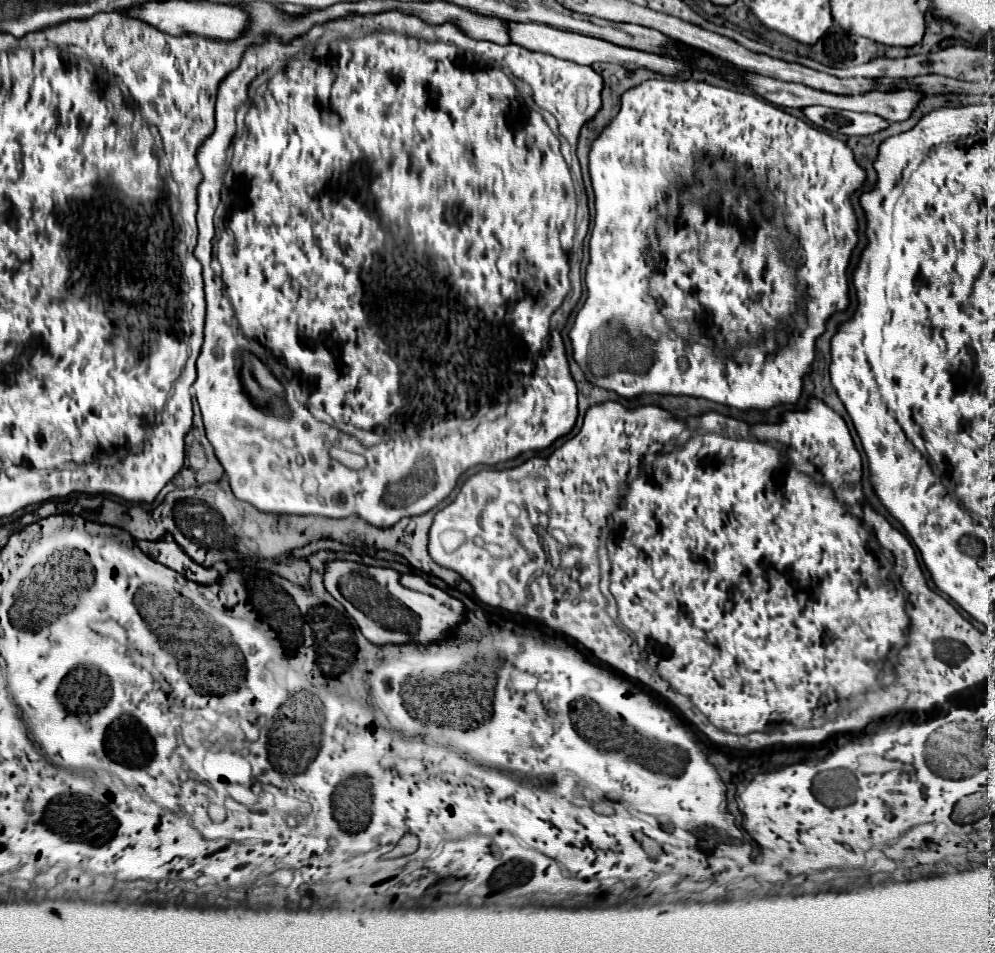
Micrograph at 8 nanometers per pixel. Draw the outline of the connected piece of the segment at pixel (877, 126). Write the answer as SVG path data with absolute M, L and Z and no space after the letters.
M806 106L804 116L828 132L838 132L846 136L866 136L888 126L888 122L876 114L860 114L848 110L834 110L826 106Z

